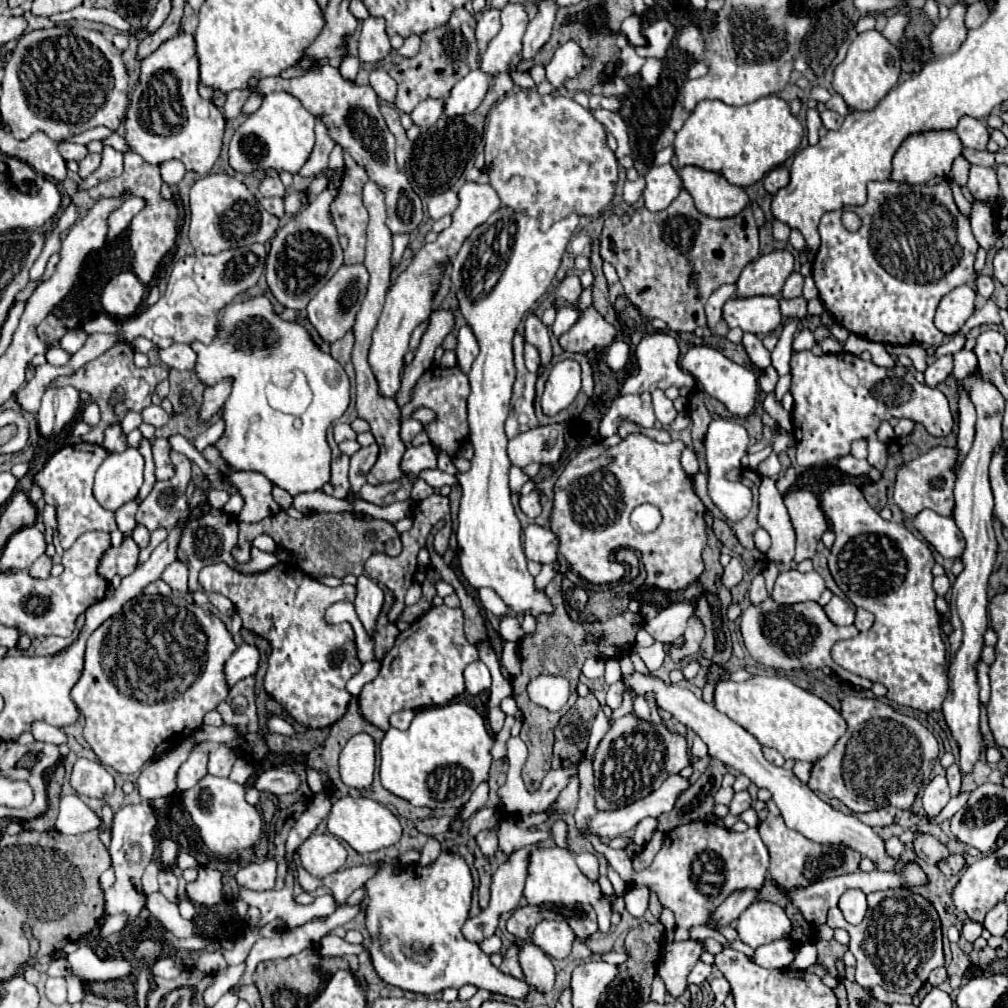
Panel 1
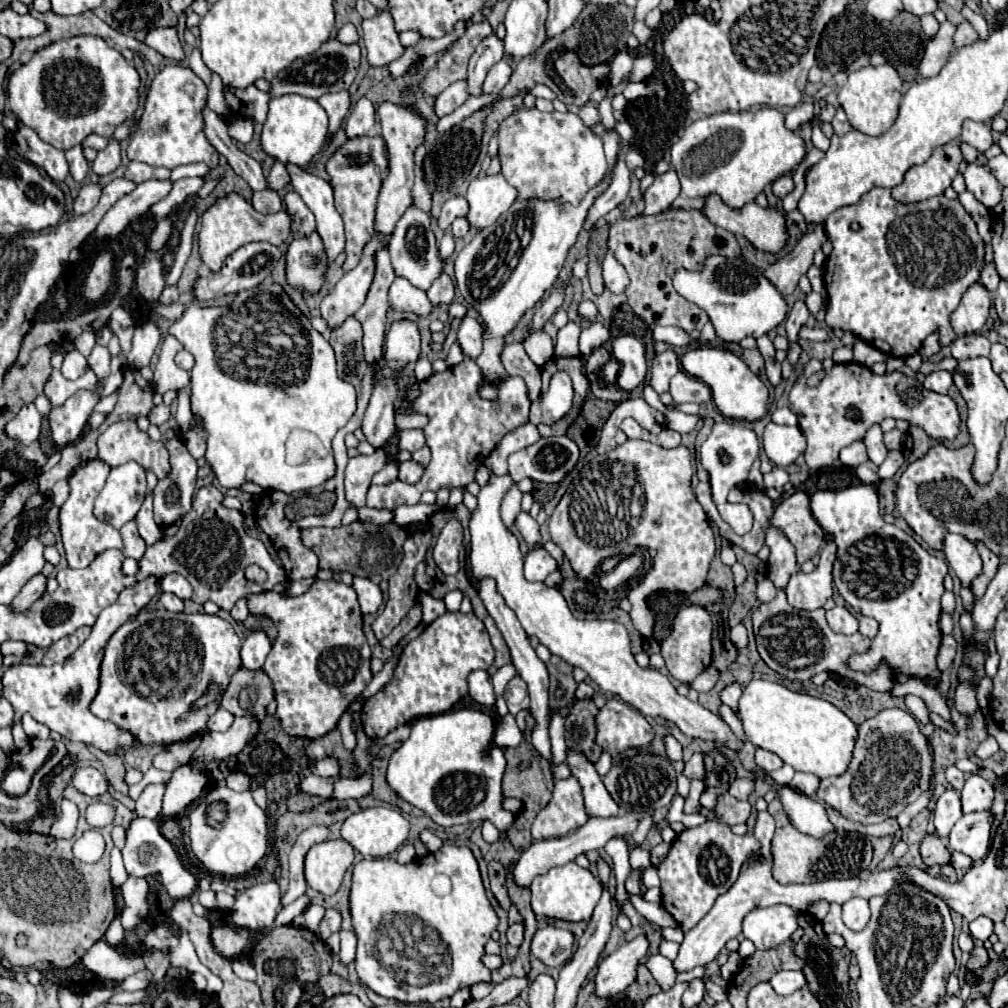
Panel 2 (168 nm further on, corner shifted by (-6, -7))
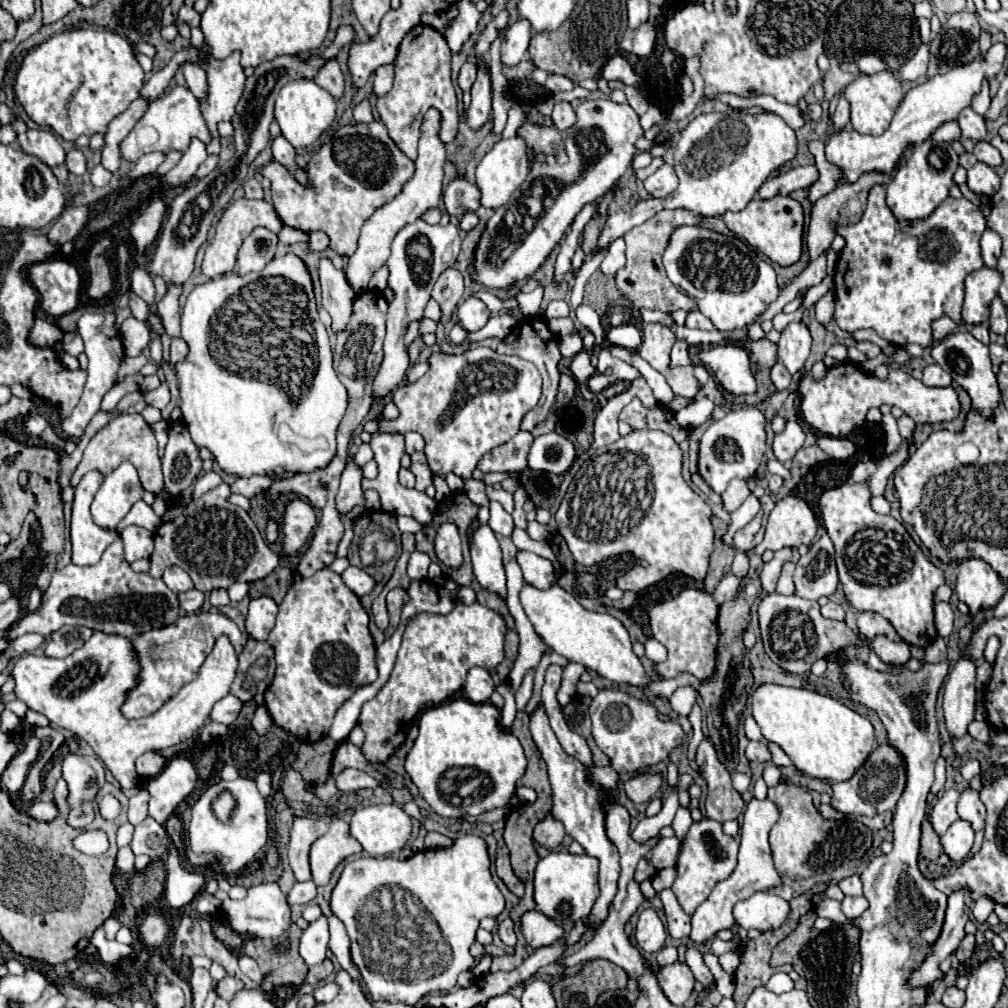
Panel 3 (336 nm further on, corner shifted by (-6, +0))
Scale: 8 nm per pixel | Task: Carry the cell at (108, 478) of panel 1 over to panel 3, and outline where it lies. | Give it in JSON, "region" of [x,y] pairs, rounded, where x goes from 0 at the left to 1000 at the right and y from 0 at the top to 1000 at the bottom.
{"region":[[[121,458],[97,484],[91,498],[91,514],[101,524],[115,524],[127,510],[127,504],[139,494],[141,480],[137,468],[129,458]]]}

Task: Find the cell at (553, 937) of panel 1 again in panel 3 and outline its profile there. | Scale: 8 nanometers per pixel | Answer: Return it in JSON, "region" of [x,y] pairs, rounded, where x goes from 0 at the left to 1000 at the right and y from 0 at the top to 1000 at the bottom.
{"region":[[[528,903],[518,909],[518,927],[522,935],[532,942],[532,940],[548,938],[554,933],[558,933],[560,921],[554,919],[548,911],[540,909],[538,905]]]}

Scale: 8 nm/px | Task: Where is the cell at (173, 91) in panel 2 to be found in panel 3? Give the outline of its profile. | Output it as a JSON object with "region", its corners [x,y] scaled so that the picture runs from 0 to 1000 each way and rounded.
{"region":[[[173,85],[169,91],[149,101],[143,115],[137,119],[131,131],[121,139],[119,151],[121,151],[121,157],[135,161],[141,153],[149,153],[149,151],[161,151],[161,153],[185,151],[190,137],[196,137],[198,141],[208,143],[210,133],[206,131],[206,125],[202,121],[202,115],[190,91],[185,85]]]}

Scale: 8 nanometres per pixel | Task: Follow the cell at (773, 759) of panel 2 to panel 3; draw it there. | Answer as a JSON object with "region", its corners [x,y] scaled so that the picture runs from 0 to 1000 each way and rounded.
{"region":[[[746,734],[740,742],[740,750],[742,750],[744,756],[758,756],[758,758],[766,756],[766,748],[764,748],[764,744],[758,736],[748,736]]]}

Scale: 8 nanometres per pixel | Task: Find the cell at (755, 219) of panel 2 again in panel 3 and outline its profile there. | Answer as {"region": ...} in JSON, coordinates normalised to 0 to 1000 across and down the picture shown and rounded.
{"region":[[[768,194],[762,198],[748,196],[742,200],[742,204],[734,210],[720,210],[716,212],[718,222],[734,236],[740,236],[740,240],[750,246],[752,250],[760,252],[766,260],[774,264],[784,264],[792,260],[796,252],[796,228],[798,228],[798,214],[796,204],[780,194]]]}

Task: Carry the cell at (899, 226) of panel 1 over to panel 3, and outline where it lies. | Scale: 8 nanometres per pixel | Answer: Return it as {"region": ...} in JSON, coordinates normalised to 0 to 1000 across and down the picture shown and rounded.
{"region":[[[869,183],[863,190],[861,190],[861,204],[859,204],[859,210],[857,214],[853,216],[853,220],[849,222],[843,222],[843,224],[829,224],[829,232],[835,234],[839,238],[839,244],[833,248],[833,254],[831,254],[831,260],[829,260],[829,270],[827,270],[827,292],[829,292],[829,310],[827,310],[827,317],[831,319],[831,323],[839,329],[847,329],[847,327],[853,327],[853,325],[865,325],[871,329],[871,333],[875,333],[877,337],[881,337],[883,341],[887,343],[899,343],[903,339],[909,339],[913,343],[923,343],[925,341],[925,317],[933,315],[935,312],[942,313],[948,321],[954,321],[954,313],[952,313],[952,308],[954,308],[954,298],[956,298],[956,276],[958,272],[966,270],[966,268],[972,268],[976,262],[974,262],[974,254],[972,254],[972,234],[974,230],[978,228],[978,218],[976,214],[968,208],[966,202],[962,202],[958,196],[944,196],[940,194],[921,216],[915,216],[915,218],[891,218],[885,208],[879,204],[879,187],[875,183]]]}

